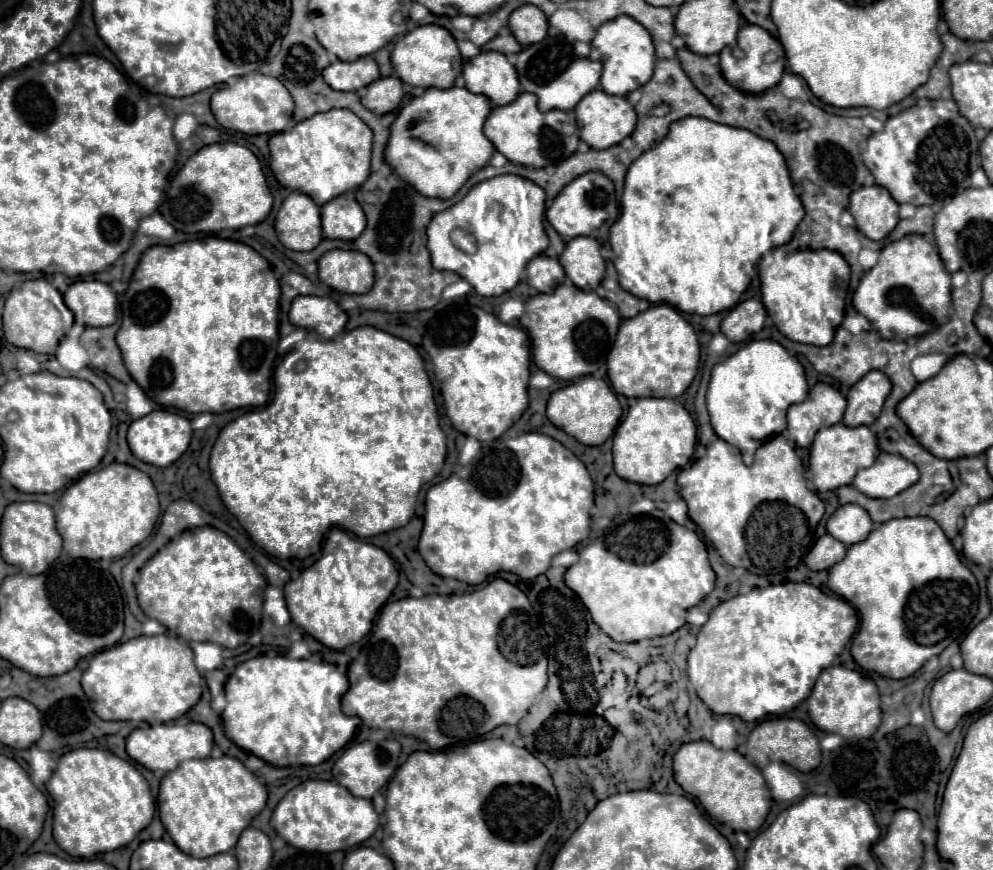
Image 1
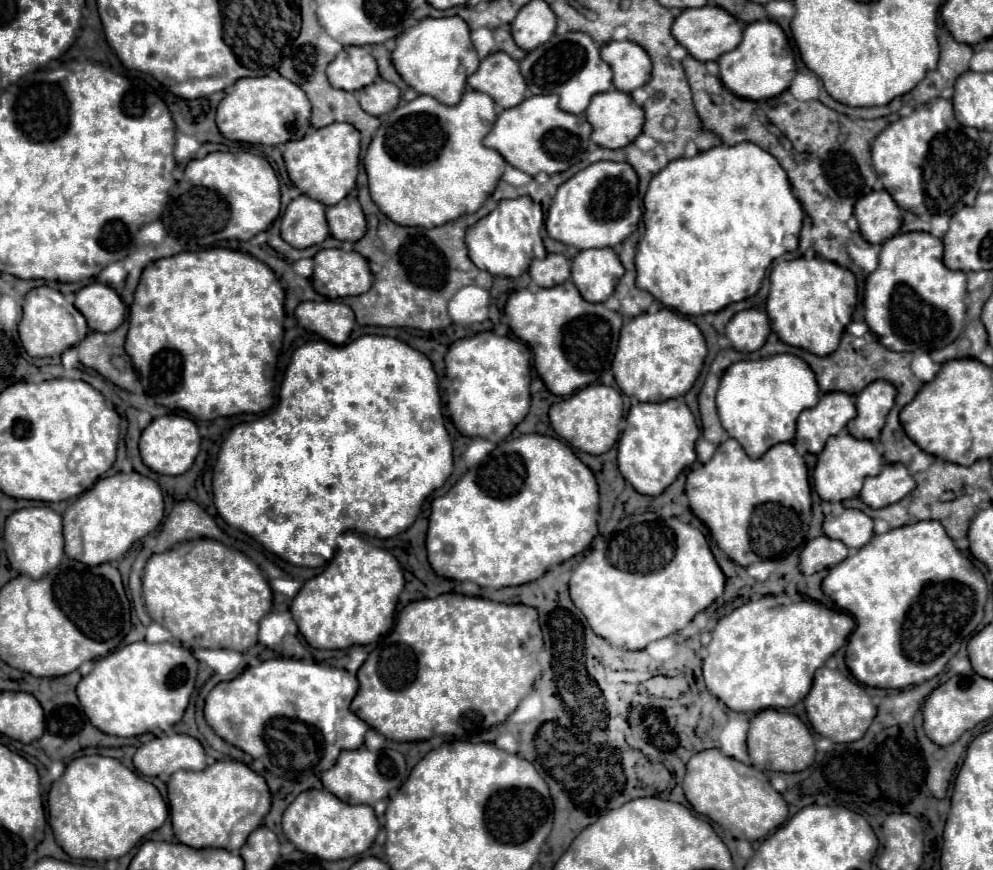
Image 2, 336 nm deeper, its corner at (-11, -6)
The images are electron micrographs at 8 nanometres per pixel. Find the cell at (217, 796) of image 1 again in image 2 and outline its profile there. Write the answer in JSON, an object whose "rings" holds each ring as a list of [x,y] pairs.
{"rings":[[[217,761],[205,771],[177,771],[167,783],[175,837],[189,847],[223,847],[237,853],[271,807],[271,793],[261,775],[239,761]]]}

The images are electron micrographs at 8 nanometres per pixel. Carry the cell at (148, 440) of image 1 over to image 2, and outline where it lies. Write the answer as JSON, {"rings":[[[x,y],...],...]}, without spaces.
{"rings":[[[165,415],[159,419],[153,419],[141,433],[139,439],[139,451],[143,463],[161,475],[183,475],[191,469],[197,453],[199,453],[201,437],[197,425],[181,415]]]}

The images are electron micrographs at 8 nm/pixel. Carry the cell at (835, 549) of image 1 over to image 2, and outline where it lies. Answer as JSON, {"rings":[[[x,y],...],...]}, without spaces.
{"rings":[[[819,535],[805,543],[801,551],[801,565],[805,575],[813,575],[823,569],[831,569],[839,565],[843,559],[849,557],[849,549],[833,539],[827,539],[827,535]]]}

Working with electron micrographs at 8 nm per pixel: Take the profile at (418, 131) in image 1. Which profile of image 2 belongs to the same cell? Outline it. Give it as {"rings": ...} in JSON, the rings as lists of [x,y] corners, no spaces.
{"rings":[[[467,89],[457,105],[443,105],[431,95],[419,95],[409,103],[401,103],[395,111],[379,117],[381,127],[371,141],[365,155],[365,169],[369,175],[369,191],[377,207],[399,225],[419,225],[425,229],[453,221],[465,213],[475,213],[483,201],[493,193],[503,175],[507,161],[483,145],[483,137],[491,131],[497,111],[495,101],[481,93]]]}

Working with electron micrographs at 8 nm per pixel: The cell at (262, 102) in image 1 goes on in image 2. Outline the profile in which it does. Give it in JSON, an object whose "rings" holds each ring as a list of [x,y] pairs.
{"rings":[[[283,77],[239,79],[217,107],[217,127],[223,137],[259,145],[281,145],[291,139],[301,139],[309,129],[309,117],[311,103],[307,95]]]}

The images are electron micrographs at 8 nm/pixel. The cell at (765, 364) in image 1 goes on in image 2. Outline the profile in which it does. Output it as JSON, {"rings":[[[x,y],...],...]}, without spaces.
{"rings":[[[771,355],[757,361],[733,363],[717,391],[717,411],[723,429],[737,439],[751,459],[761,459],[773,445],[793,441],[795,423],[803,409],[815,407],[819,385],[811,367],[797,355]]]}

